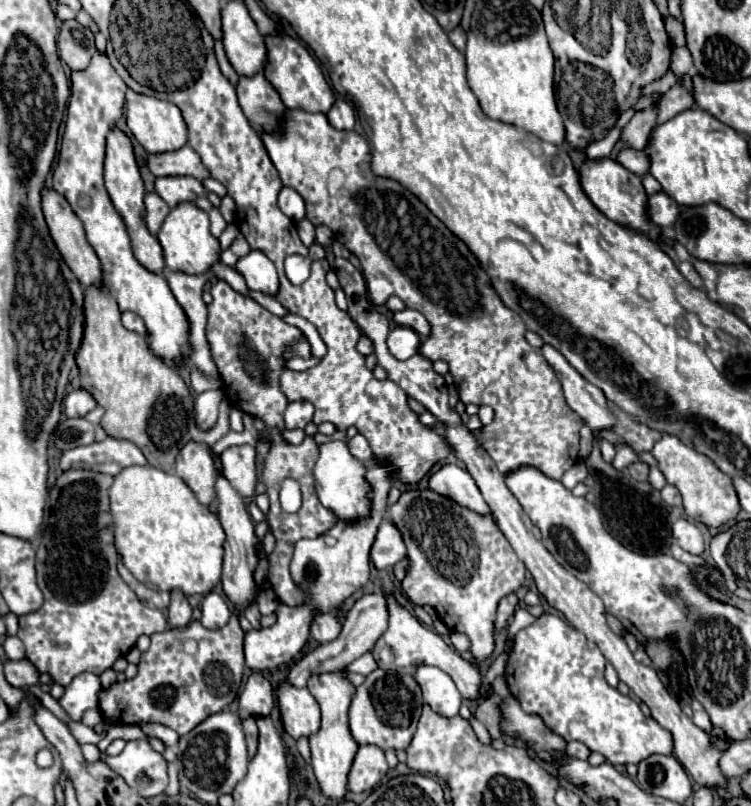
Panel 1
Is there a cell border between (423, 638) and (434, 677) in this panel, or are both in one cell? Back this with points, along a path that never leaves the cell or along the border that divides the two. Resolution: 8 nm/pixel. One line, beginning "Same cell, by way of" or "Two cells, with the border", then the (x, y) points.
Two cells, with the border (413, 675), (416, 673), (418, 666), (438, 667), (452, 678), (463, 699)

